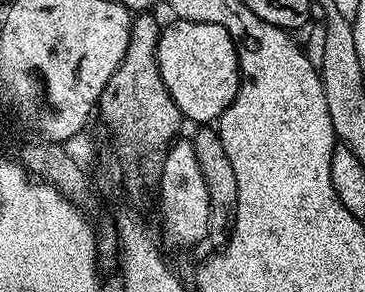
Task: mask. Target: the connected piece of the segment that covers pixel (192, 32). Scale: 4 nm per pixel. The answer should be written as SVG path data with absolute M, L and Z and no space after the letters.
M171 20L171 25L158 34L158 70L160 79L164 79L164 87L168 87L168 95L176 103L176 107L187 122L214 123L222 116L222 112L236 99L240 74L238 56L232 43L232 35L224 27L216 23L200 23L199 21Z

